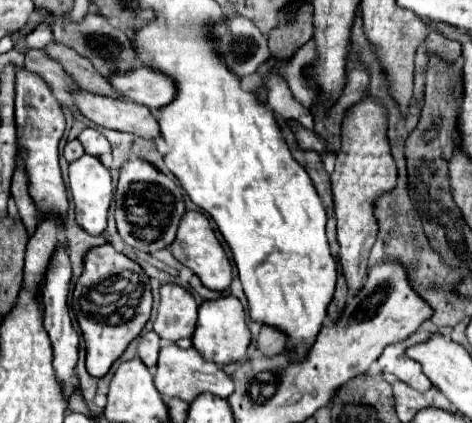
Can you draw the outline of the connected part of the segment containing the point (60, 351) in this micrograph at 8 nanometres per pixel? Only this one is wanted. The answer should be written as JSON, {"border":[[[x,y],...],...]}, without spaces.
{"border":[[[57,245],[55,255],[51,257],[51,267],[47,271],[45,279],[45,289],[43,289],[43,309],[45,309],[45,329],[51,337],[53,343],[53,369],[57,375],[57,381],[63,387],[65,397],[69,399],[77,389],[79,389],[79,379],[75,375],[75,365],[79,357],[79,335],[71,325],[69,309],[67,309],[67,291],[69,291],[69,279],[71,279],[71,263],[65,247]]]}

